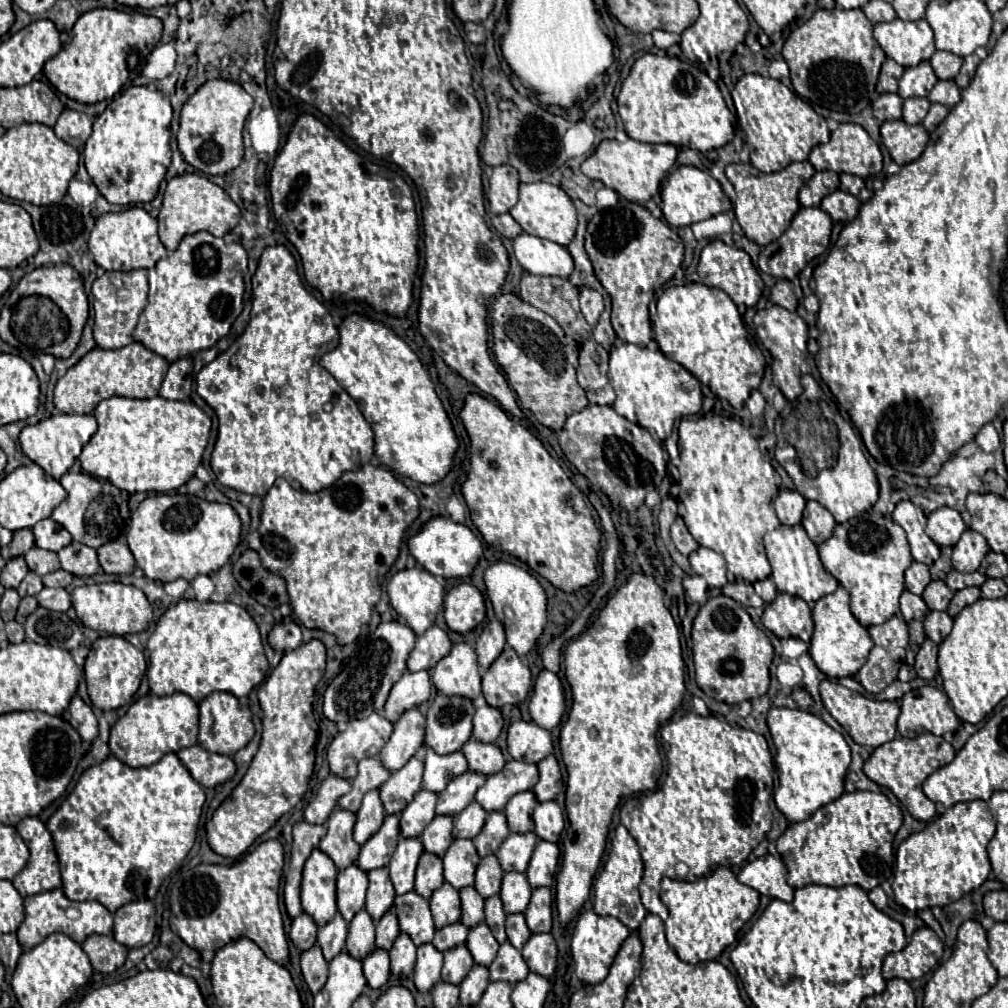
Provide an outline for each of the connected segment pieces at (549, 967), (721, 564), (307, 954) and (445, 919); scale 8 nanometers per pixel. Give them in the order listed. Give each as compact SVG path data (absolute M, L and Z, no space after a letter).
M551 933L531 935L531 939L521 949L521 955L531 973L537 973L547 979L553 975L557 965L557 945Z
M699 547L695 553L689 555L689 563L693 567L693 571L701 577L705 577L705 581L711 587L725 587L727 585L727 563L723 559L723 555L715 553L713 549L707 547Z
M317 945L301 953L301 971L311 993L319 993L319 989L323 989L327 981L327 961Z
M443 883L429 899L429 907L433 913L435 929L443 929L443 925L451 925L461 917L461 901L459 891L449 883Z

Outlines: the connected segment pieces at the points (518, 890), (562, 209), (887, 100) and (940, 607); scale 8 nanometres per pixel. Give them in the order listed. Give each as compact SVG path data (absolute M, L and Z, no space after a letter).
M505 873L501 883L501 901L505 913L523 913L531 899L531 887L523 873Z
M545 181L521 183L519 185L519 201L509 213L521 225L521 229L529 235L549 239L549 241L559 243L563 247L567 247L571 243L571 239L575 237L575 229L577 229L575 205L567 197L567 193L557 185L551 185L551 183L545 183Z
M883 93L873 103L873 115L879 123L901 119L901 109L903 109L903 99L897 93Z
M931 581L921 597L931 611L945 611L953 597L953 591L947 589L945 581Z

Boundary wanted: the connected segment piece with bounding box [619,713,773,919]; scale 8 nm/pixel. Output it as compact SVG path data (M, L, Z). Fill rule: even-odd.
M687 713L681 719L673 719L661 728L661 743L667 757L667 779L655 793L631 797L621 805L621 823L633 835L643 857L643 879L639 885L641 901L649 913L667 919L668 909L660 899L660 883L663 877L677 879L675 867L685 863L689 867L687 881L709 875L715 867L739 865L749 853L765 839L771 829L769 799L773 795L773 757L763 735L743 727L733 727L717 717L701 717Z

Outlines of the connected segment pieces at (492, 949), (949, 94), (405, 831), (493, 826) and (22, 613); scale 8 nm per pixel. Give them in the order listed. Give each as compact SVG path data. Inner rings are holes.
M479 923L477 927L469 929L467 949L469 949L475 965L489 967L491 961L495 959L495 953L497 953L497 949L499 949L499 943L495 941L493 933L489 931L489 927L487 927L485 923Z
M953 79L937 81L935 87L931 89L931 93L927 95L927 99L929 99L931 103L941 103L941 105L953 107L955 103L959 103L959 99L961 99L961 91L959 91L959 87L955 85Z
M421 789L415 795L413 803L409 803L399 815L401 837L421 837L423 829L435 817L435 803L437 803L437 795Z
M493 811L487 815L485 827L481 829L481 833L473 839L475 841L475 849L479 857L487 857L491 853L495 853L499 849L499 845L507 839L509 835L509 827L507 827L507 819L501 811Z
M25 597L25 599L21 599L21 603L19 603L19 609L17 609L17 621L19 623L25 623L25 619L27 619L27 615L31 615L33 611L37 609L37 599L35 597Z

